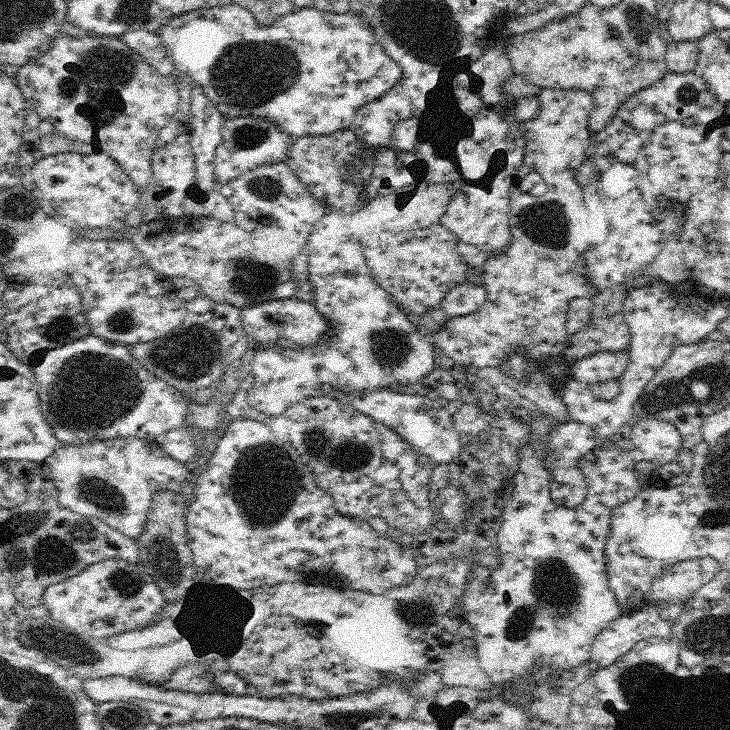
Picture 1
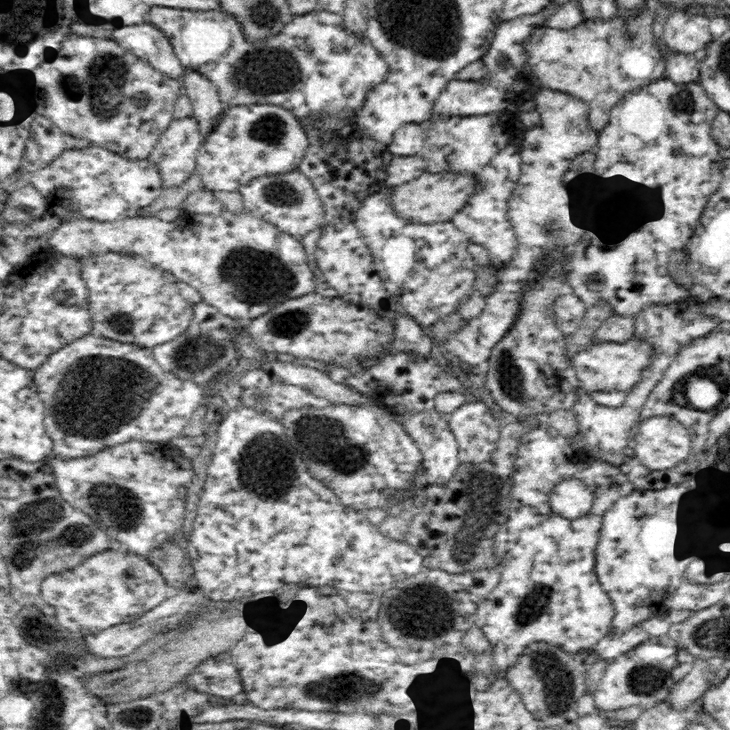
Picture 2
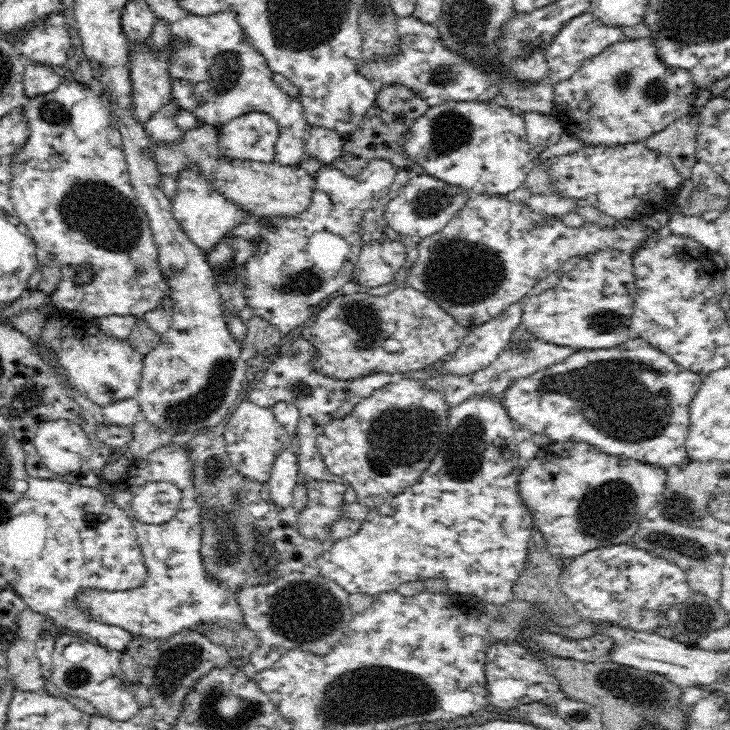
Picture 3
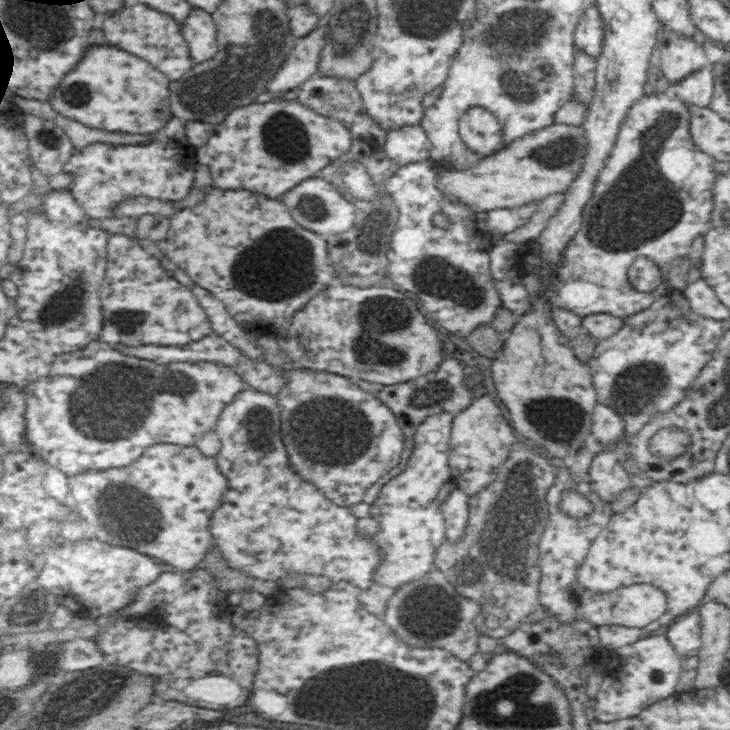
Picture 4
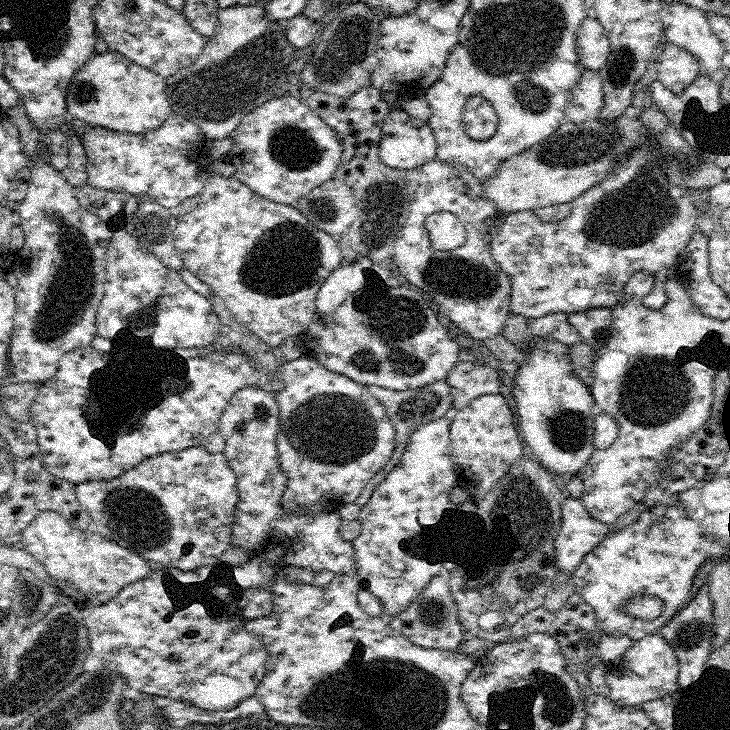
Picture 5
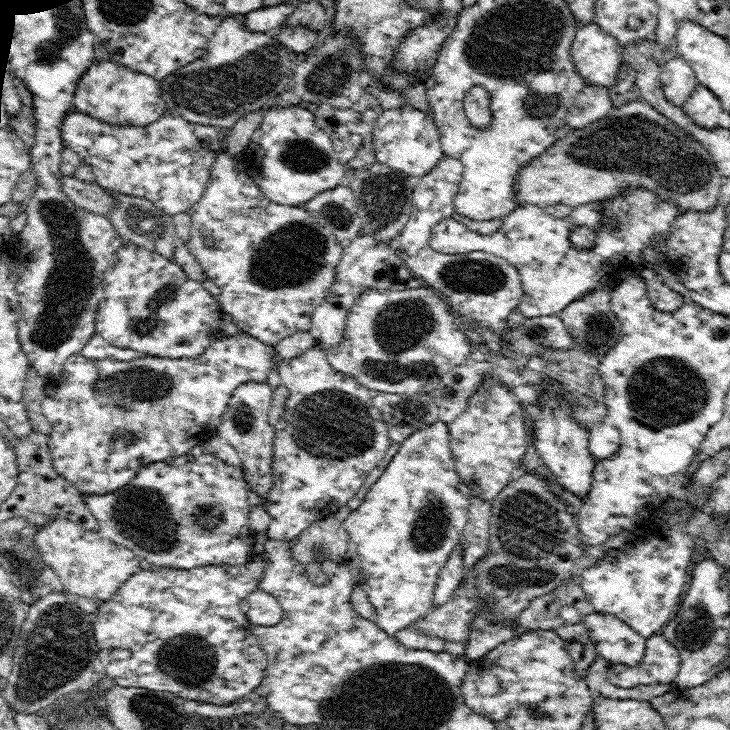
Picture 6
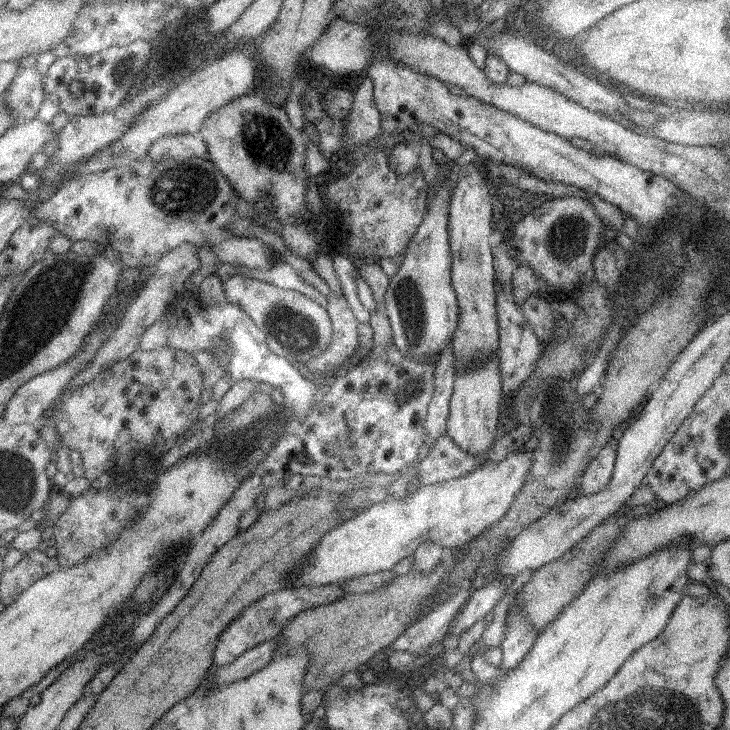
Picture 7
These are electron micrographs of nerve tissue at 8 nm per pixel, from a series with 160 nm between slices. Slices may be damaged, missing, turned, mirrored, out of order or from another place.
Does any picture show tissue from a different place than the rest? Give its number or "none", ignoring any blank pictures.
7

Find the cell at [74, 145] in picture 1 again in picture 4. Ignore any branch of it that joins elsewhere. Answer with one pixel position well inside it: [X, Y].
[50, 147]

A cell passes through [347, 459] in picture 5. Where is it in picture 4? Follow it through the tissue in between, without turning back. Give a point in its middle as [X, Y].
[341, 438]

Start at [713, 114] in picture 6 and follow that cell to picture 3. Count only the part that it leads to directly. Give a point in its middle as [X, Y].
[37, 79]

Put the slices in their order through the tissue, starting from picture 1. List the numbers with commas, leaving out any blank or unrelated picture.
1, 2, 3, 4, 5, 6

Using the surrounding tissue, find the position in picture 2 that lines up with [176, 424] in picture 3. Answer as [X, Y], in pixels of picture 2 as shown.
[553, 424]

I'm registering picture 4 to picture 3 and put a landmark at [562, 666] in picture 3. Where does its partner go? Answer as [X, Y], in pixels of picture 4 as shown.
[167, 666]

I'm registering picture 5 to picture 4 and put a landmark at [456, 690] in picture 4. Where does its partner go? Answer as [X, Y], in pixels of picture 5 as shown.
[456, 690]

